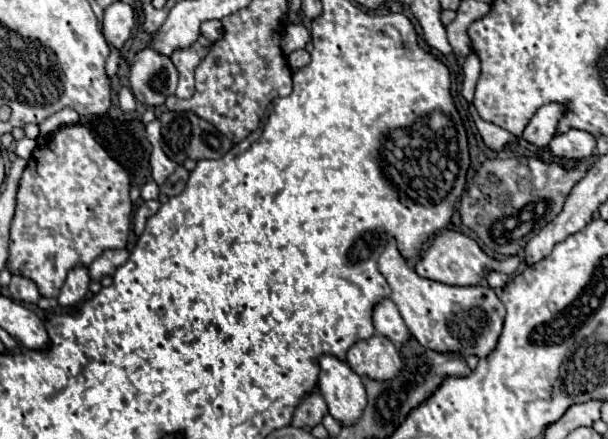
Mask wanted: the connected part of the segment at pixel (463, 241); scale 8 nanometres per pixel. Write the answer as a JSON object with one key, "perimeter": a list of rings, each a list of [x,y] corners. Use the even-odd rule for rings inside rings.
{"perimeter":[[[443,229],[433,237],[429,249],[415,265],[415,271],[421,277],[433,279],[433,281],[439,281],[445,285],[479,285],[481,277],[485,277],[489,271],[501,271],[501,273],[513,275],[519,269],[519,265],[521,265],[521,261],[515,261],[515,255],[507,257],[505,261],[495,261],[495,259],[487,257],[481,251],[481,247],[477,245],[477,241],[473,241],[471,237],[451,231],[451,229]]]}

